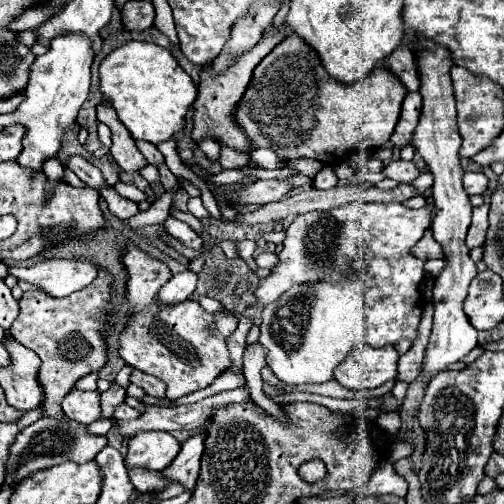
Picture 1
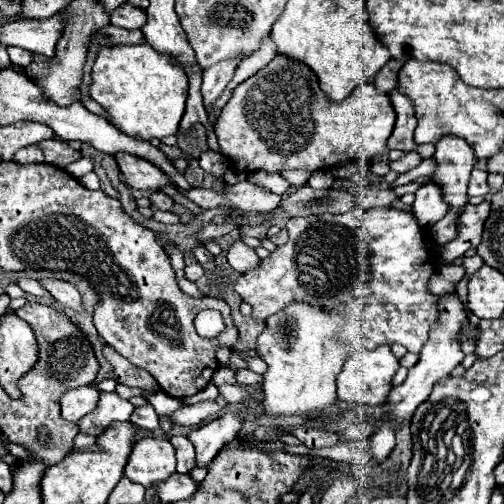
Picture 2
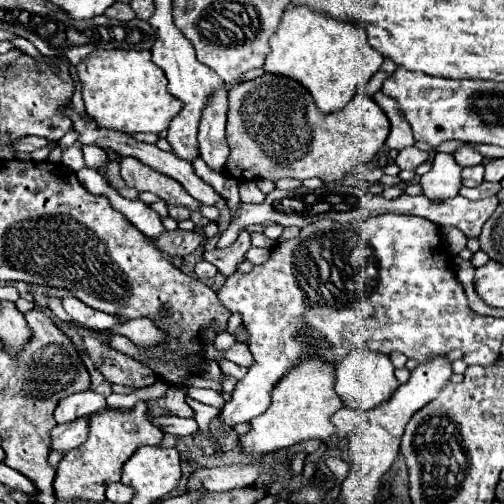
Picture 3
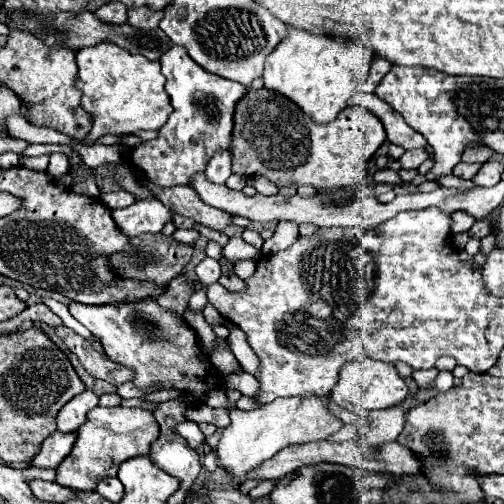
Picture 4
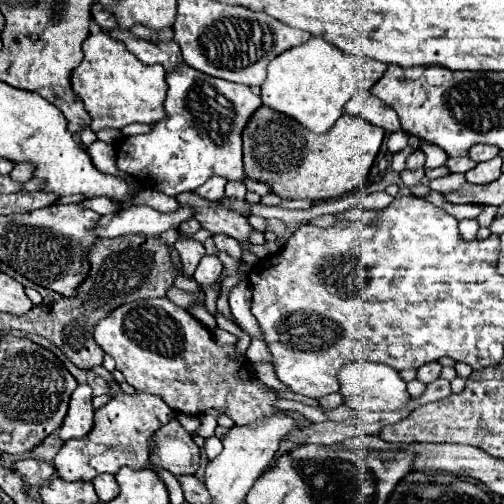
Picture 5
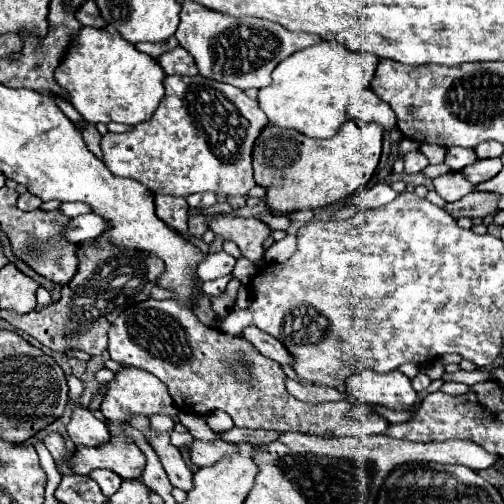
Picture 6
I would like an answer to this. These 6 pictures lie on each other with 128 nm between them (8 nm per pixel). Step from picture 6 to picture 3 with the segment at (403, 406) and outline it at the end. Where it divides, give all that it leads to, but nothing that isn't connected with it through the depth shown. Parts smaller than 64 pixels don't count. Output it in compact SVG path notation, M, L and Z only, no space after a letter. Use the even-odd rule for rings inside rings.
M354 350L342 358L336 366L336 394L344 402L344 406L354 410L370 410L376 408L380 402L388 400L400 382L394 376L394 366L388 354L370 352L370 350Z

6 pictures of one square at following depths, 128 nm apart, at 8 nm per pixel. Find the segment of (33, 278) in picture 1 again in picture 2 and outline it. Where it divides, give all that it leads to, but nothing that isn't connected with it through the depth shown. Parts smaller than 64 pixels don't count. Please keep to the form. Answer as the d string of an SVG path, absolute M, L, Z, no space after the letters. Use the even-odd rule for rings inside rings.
M54 278L40 280L40 284L54 296L54 300L60 306L66 306L66 308L72 308L72 310L78 310L80 308L82 300L80 300L80 294L78 294L76 284L64 282L64 280L54 280Z

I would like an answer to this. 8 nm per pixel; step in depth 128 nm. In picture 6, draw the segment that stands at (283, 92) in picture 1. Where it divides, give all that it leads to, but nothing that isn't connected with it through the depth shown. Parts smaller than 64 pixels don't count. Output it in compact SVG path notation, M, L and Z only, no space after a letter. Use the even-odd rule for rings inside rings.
M346 120L336 136L330 140L318 140L308 138L296 130L280 128L276 124L266 124L256 140L256 146L252 150L252 168L254 168L254 180L258 186L266 186L266 204L276 214L286 214L300 208L322 208L340 200L346 200L352 196L360 186L365 186L372 174L376 172L380 150L382 150L382 132L380 124L366 124L362 120Z

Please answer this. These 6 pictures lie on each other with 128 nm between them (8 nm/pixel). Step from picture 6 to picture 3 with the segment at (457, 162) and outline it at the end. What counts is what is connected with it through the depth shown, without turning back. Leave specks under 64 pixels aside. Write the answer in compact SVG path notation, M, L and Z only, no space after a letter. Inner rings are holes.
M472 166L472 168L462 168L462 184L464 186L478 186L484 180L484 166Z

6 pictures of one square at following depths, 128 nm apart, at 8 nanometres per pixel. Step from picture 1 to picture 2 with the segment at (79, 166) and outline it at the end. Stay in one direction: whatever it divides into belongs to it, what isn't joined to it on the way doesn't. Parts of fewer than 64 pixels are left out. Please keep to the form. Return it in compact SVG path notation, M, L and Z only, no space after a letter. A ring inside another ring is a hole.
M44 140L44 142L40 142L40 148L44 150L46 162L54 164L58 168L66 168L68 164L82 158L82 154L78 150L74 150L72 146L64 144L64 142L58 142L58 140Z

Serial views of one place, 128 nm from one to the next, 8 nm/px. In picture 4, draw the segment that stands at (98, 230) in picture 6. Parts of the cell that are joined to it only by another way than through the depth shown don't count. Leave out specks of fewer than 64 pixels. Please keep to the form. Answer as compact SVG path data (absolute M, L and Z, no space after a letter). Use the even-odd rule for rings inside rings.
M144 198L136 200L128 208L116 208L112 216L124 234L138 236L148 232L162 232L168 218L172 218L172 212L156 198Z

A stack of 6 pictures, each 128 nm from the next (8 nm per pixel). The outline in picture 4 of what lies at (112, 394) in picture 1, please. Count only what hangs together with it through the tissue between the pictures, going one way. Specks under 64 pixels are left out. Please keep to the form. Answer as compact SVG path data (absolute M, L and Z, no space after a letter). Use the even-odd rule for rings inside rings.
M56 430L52 436L48 436L42 442L42 450L32 460L32 466L38 466L38 468L56 468L64 460L64 456L68 456L68 452L72 450L74 440L76 440L76 432L64 434L64 432Z

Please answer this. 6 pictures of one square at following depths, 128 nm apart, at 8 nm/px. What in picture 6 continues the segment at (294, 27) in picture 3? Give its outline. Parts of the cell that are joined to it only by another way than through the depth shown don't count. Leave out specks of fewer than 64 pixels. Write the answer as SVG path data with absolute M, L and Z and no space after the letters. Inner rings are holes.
M322 40L310 48L298 50L278 64L278 68L272 72L272 84L258 90L260 108L272 124L298 130L310 138L332 138L346 122L348 100L366 90L372 90L374 74L370 80L366 76L370 56L376 58L377 67L379 59L375 55L364 53L363 56L338 42ZM350 67L354 68L355 74L350 74Z

